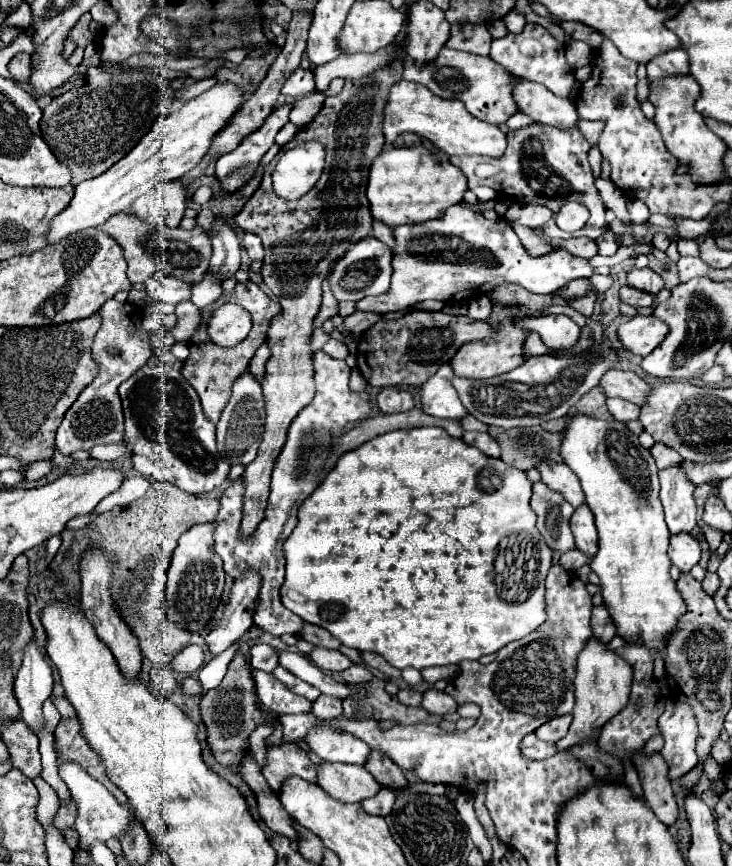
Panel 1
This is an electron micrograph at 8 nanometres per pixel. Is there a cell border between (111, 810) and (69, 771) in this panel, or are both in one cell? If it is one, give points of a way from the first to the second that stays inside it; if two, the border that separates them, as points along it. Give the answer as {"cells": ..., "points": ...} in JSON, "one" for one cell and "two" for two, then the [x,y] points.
{"cells":"one","points":[[90,796]]}

